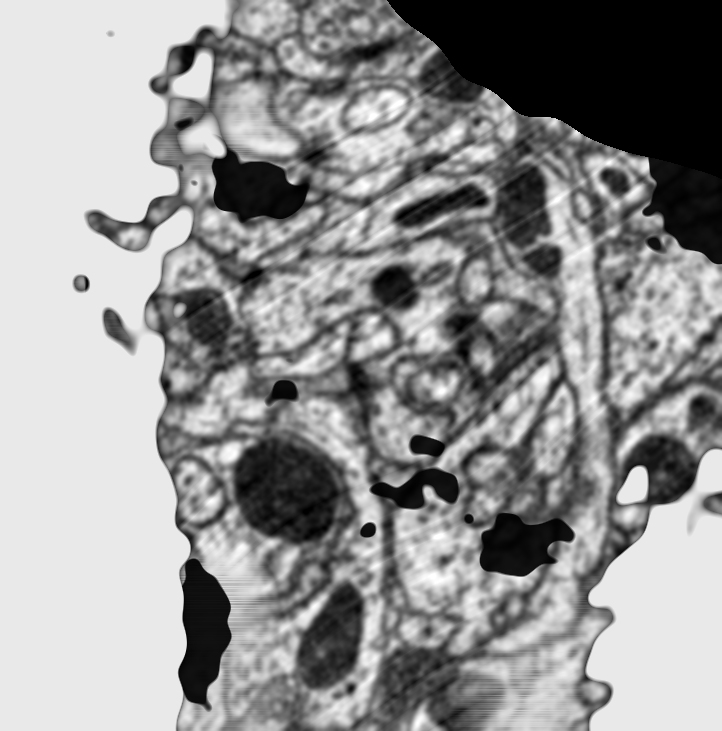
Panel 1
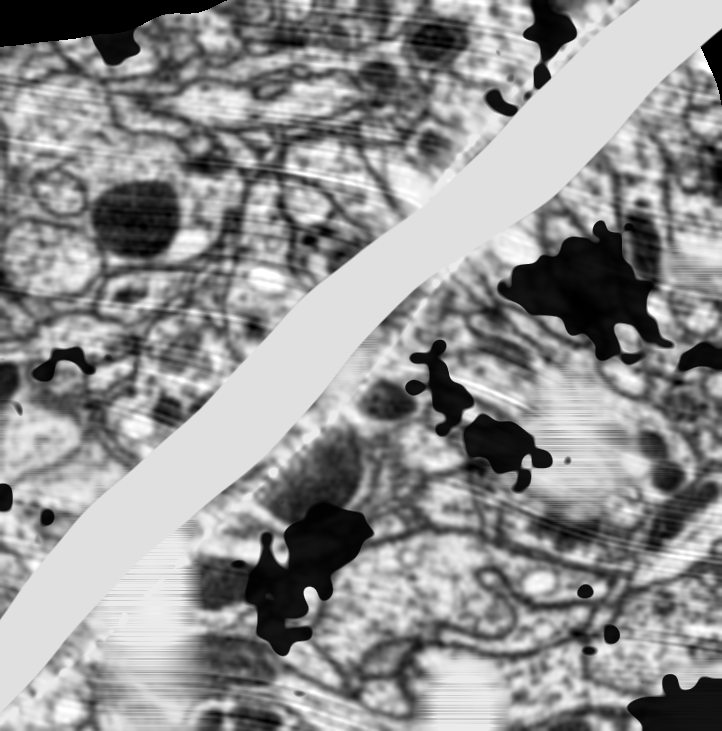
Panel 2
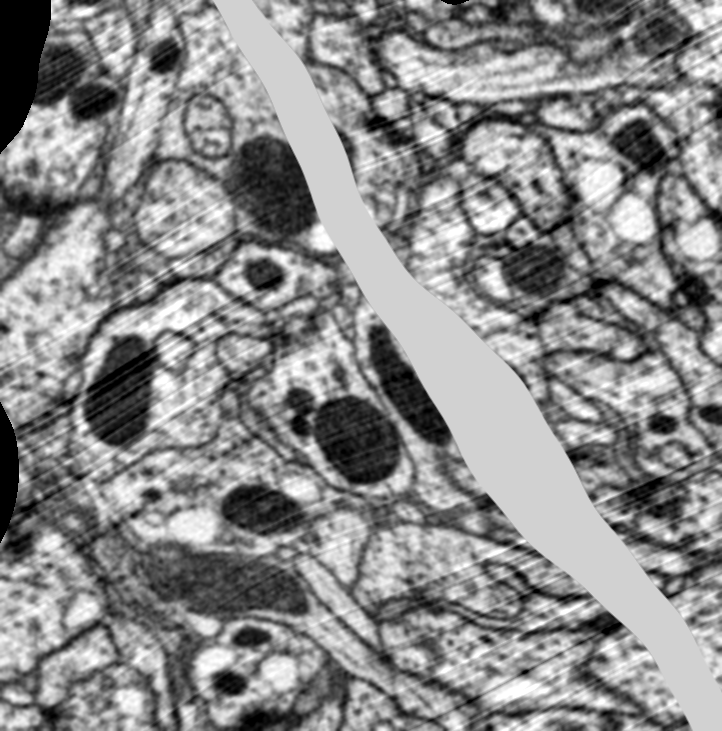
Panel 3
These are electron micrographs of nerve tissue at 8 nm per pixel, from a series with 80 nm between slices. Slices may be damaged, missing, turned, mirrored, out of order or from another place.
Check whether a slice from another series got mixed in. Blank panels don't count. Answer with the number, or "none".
none

